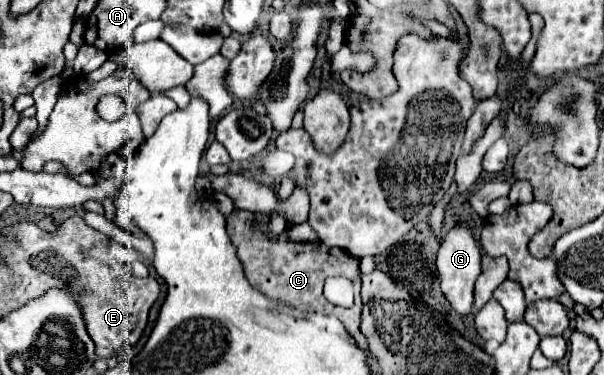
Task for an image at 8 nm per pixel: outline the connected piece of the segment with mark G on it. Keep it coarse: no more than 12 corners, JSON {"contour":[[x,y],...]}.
{"contour":[[467,223],[441,241],[441,291],[459,315],[473,311],[481,247]]}

